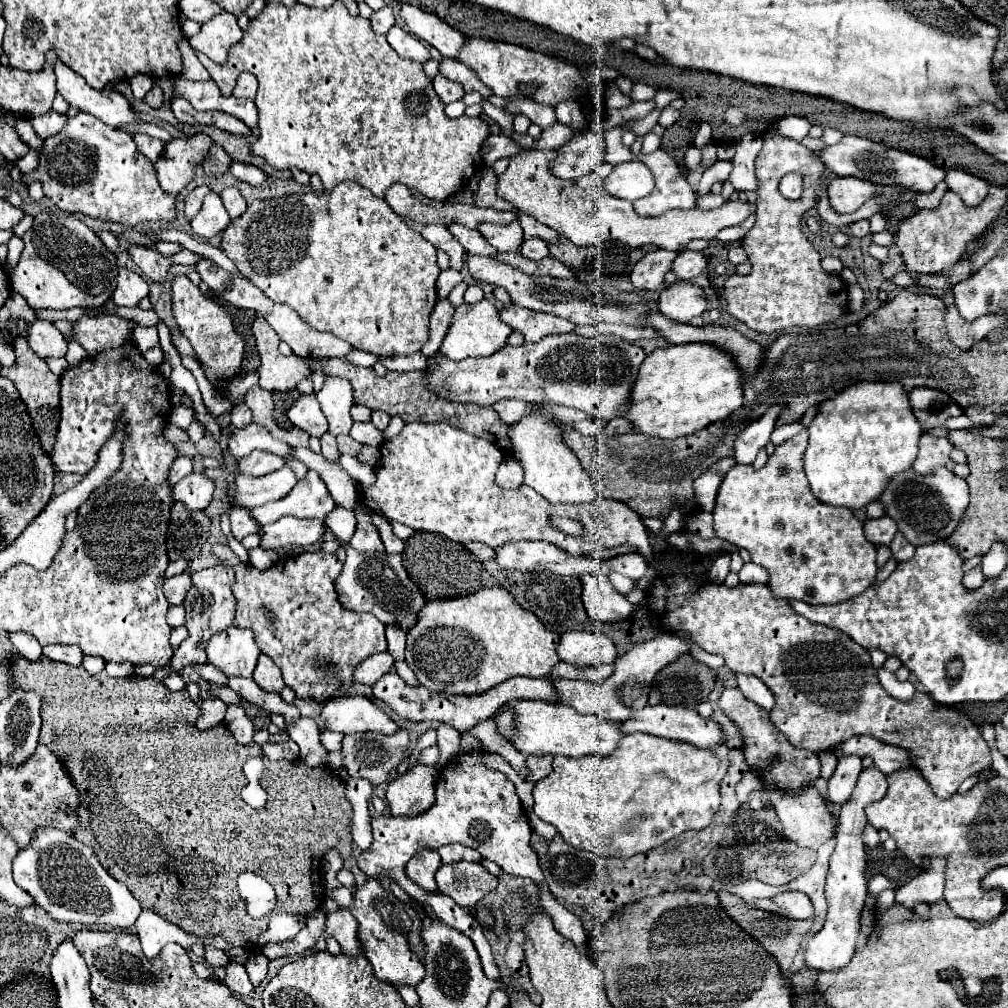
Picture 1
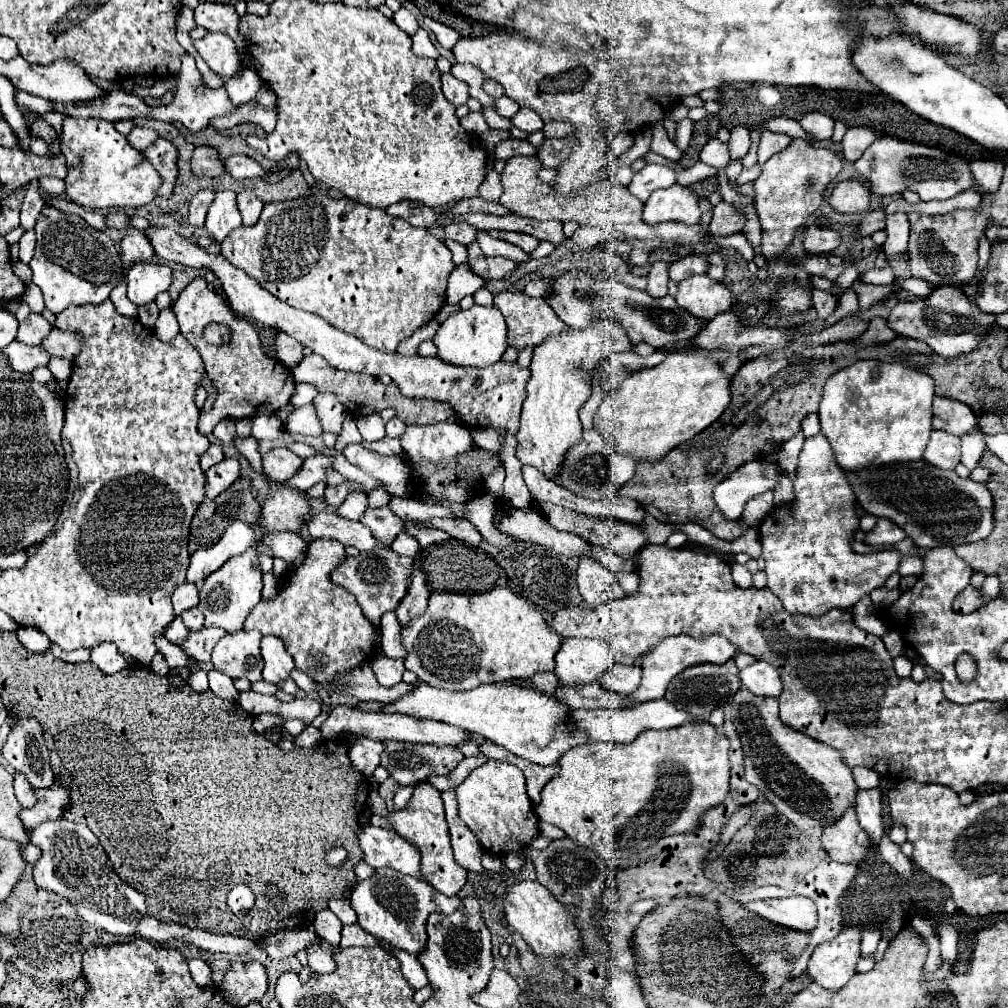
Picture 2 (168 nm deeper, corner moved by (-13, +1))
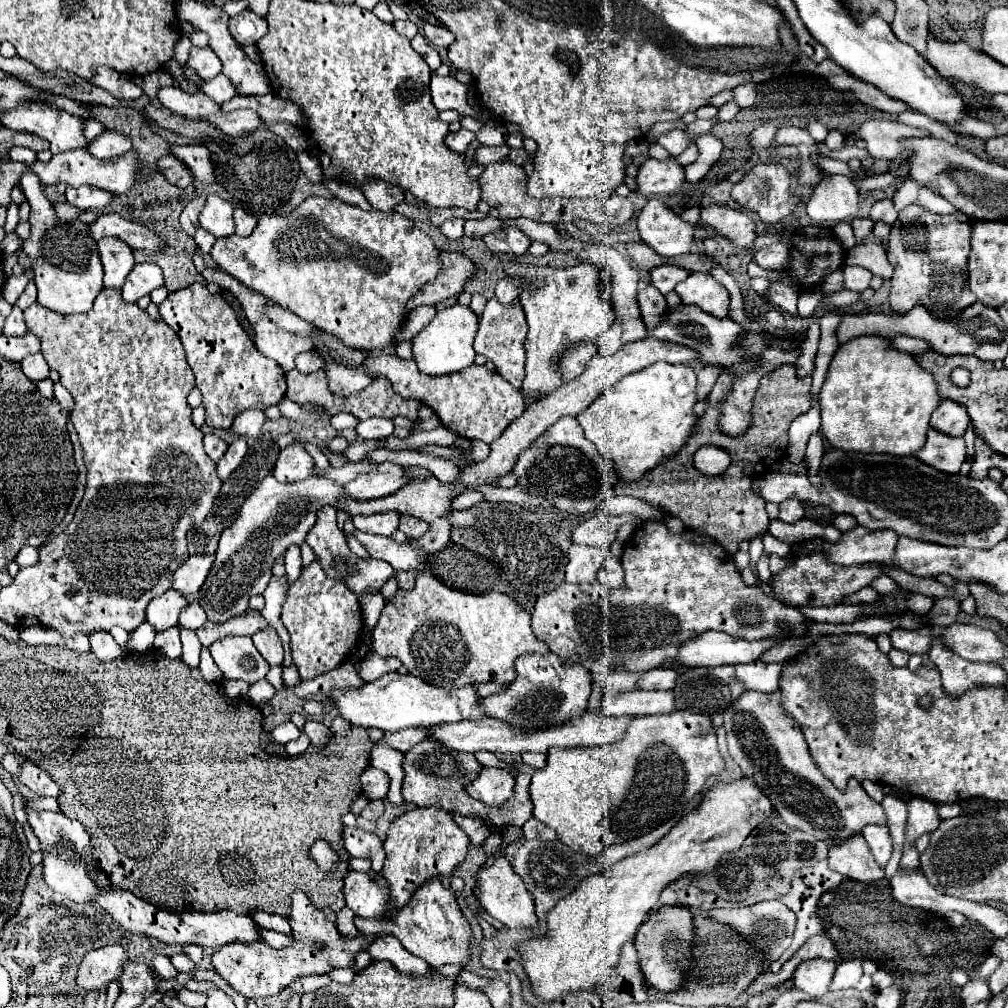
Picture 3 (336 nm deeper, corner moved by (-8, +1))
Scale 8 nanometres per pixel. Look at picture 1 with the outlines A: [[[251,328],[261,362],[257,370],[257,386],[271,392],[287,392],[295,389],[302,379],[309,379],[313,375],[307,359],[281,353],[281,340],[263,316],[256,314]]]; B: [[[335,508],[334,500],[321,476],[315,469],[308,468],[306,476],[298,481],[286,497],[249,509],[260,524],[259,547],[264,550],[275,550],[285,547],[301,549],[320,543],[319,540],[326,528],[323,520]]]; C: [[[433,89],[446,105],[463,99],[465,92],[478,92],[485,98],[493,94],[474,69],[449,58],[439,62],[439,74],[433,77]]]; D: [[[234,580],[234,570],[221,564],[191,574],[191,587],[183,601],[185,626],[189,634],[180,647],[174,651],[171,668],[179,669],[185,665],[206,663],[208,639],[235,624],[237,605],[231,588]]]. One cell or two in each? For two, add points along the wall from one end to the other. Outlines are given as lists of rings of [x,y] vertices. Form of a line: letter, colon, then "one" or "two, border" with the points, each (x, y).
A: one
B: two, border (322, 520), (313, 517), (284, 515), (260, 526)
C: two, border (439, 74), (457, 82), (464, 92)
D: one

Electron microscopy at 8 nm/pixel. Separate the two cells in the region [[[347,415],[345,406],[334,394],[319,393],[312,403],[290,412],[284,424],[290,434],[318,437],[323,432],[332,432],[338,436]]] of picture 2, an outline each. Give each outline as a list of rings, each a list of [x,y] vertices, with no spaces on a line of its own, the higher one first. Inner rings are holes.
[[[319,393],[313,398],[312,403],[315,405],[316,414],[323,431],[332,432],[338,436],[342,431],[341,425],[348,415],[345,406],[331,393]]]
[[[313,403],[306,404],[290,412],[284,424],[286,431],[290,434],[318,437],[322,436],[324,432]]]

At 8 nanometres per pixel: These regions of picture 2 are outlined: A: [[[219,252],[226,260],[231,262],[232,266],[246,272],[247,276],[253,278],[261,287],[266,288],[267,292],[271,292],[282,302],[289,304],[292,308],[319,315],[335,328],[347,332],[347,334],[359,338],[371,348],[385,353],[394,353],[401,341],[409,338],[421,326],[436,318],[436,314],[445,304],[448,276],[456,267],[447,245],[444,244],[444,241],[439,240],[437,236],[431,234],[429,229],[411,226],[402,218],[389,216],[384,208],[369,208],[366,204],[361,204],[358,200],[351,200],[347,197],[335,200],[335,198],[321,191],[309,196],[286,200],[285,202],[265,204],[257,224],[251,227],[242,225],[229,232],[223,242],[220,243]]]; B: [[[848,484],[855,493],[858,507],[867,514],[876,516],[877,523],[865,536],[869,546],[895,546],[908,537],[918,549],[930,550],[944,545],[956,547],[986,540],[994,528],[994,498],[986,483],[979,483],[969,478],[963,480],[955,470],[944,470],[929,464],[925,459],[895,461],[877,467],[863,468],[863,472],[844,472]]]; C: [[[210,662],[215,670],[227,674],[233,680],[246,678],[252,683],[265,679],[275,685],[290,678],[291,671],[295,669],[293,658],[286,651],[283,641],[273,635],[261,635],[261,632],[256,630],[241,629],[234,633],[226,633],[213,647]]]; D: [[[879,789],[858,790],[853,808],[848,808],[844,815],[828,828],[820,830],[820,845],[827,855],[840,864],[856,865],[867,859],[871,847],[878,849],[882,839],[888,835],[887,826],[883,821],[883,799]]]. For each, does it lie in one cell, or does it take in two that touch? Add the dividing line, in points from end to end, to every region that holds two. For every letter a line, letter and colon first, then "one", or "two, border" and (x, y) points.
A: one
B: two, border (878, 519), (880, 517), (890, 519), (906, 536)
C: two, border (262, 635), (259, 647), (260, 656), (263, 661), (262, 674), (264, 678)
D: two, border (854, 808), (860, 827), (873, 845)

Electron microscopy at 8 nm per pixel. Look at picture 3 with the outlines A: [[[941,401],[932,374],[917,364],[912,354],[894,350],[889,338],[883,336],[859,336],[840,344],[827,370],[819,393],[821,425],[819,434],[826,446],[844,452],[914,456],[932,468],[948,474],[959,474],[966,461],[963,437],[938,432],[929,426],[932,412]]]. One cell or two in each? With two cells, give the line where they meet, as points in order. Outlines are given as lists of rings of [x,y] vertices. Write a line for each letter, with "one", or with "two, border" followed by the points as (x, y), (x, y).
A: two, border (930, 428), (927, 430), (925, 443), (913, 455)

